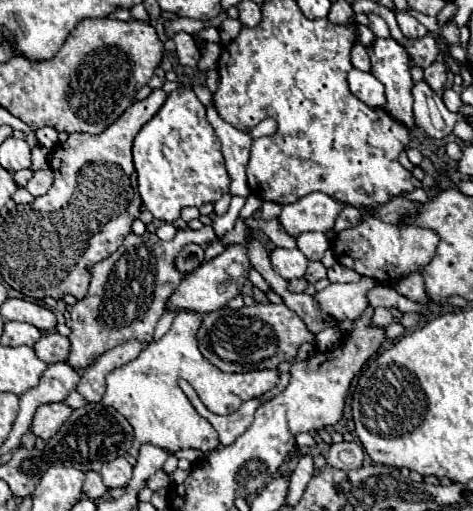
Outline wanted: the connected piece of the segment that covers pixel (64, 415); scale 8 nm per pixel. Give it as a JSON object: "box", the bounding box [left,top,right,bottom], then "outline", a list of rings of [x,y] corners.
{"box":[31,402,73,440],"outline":[[[65,402],[43,404],[43,406],[37,408],[37,412],[33,416],[31,430],[35,432],[35,436],[39,436],[43,440],[49,440],[49,438],[53,438],[53,434],[57,434],[57,430],[69,418],[71,412],[73,410]]]}

